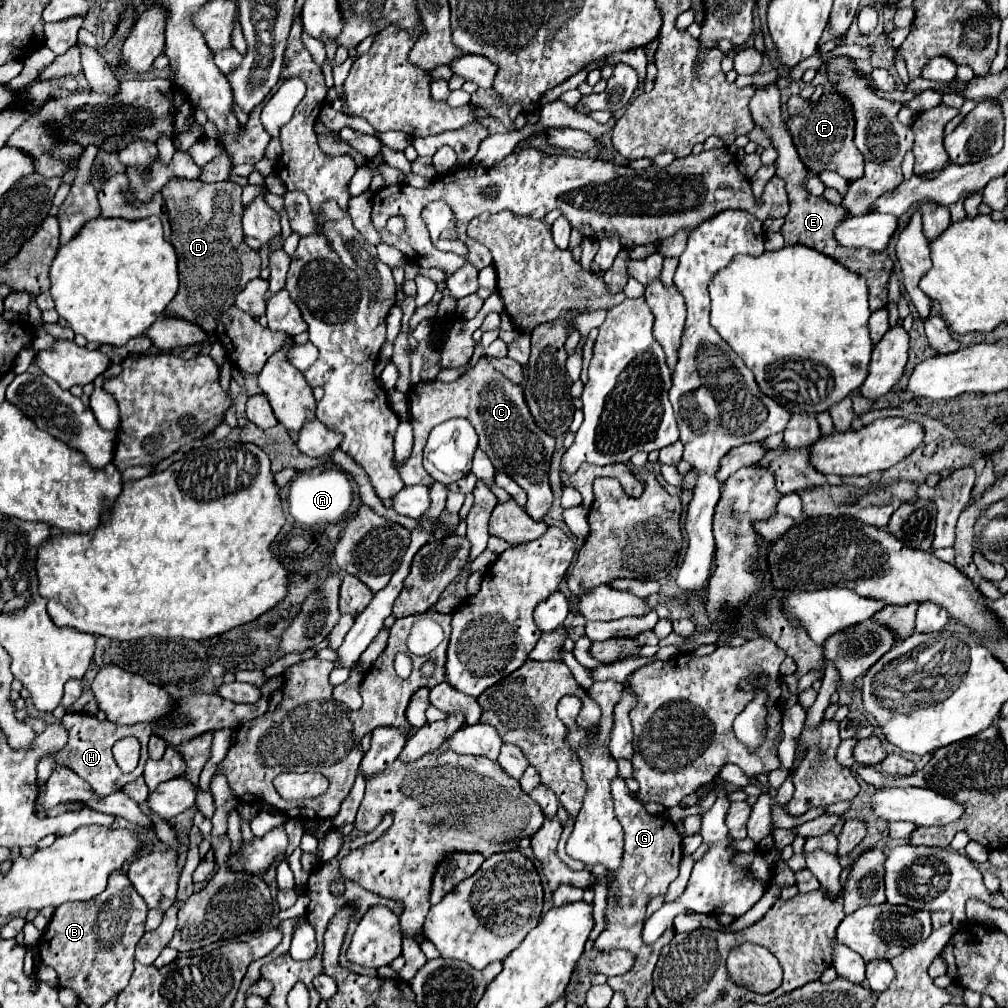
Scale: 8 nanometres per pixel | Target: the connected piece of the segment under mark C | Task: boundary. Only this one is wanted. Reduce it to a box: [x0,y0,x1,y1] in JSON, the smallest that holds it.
[394,360,554,520]

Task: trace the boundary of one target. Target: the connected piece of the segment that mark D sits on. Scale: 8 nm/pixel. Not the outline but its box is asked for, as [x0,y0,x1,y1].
[162,180,260,336]

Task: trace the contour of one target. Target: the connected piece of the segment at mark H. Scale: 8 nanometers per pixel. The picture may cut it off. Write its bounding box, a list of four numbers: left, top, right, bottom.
[58,712,152,796]

